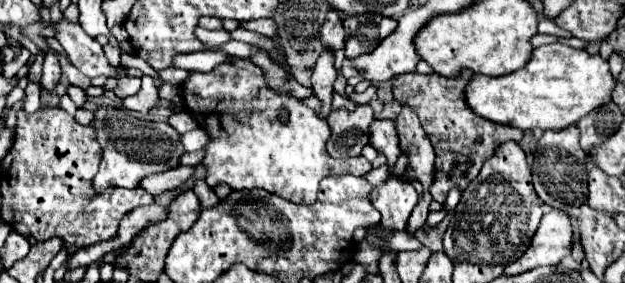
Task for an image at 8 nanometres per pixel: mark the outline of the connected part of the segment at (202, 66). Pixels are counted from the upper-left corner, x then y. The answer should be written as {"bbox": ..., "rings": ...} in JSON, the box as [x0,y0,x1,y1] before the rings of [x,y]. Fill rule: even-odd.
{"bbox":[171,51,227,71],"rings":[[[195,51],[195,53],[183,53],[175,55],[171,65],[177,69],[187,69],[187,71],[211,71],[215,63],[227,59],[227,53],[221,51]]]}

